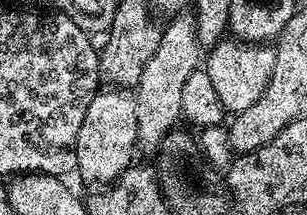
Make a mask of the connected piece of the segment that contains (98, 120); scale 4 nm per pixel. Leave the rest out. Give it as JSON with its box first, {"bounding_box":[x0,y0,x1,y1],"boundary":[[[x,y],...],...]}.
{"bounding_box":[76,90,138,186],"boundary":[[[99,90],[94,93],[88,106],[88,114],[84,114],[84,126],[80,126],[80,134],[76,138],[76,158],[78,159],[77,175],[82,175],[90,186],[109,186],[118,177],[126,173],[135,159],[134,152],[138,148],[138,127],[136,126],[136,106],[134,97],[126,90]]]}

